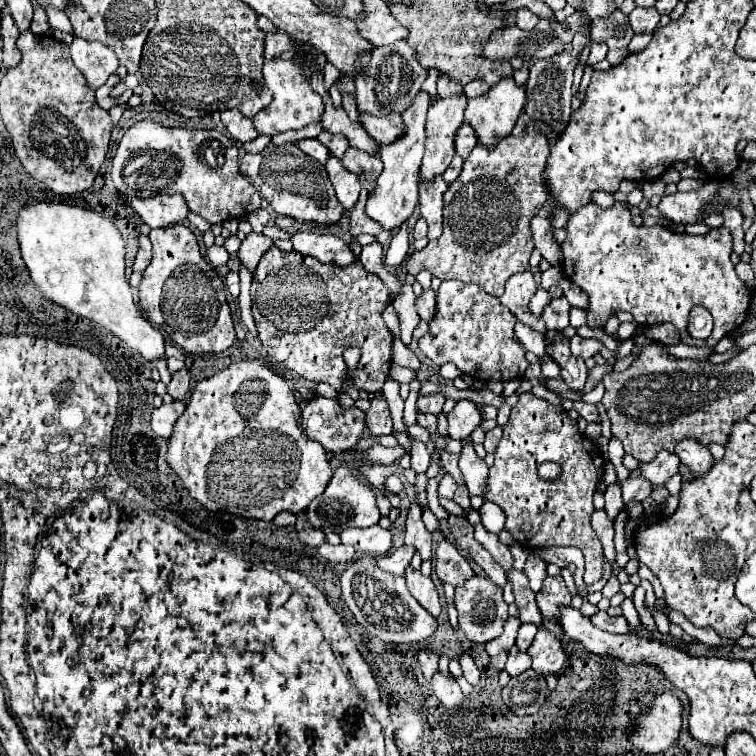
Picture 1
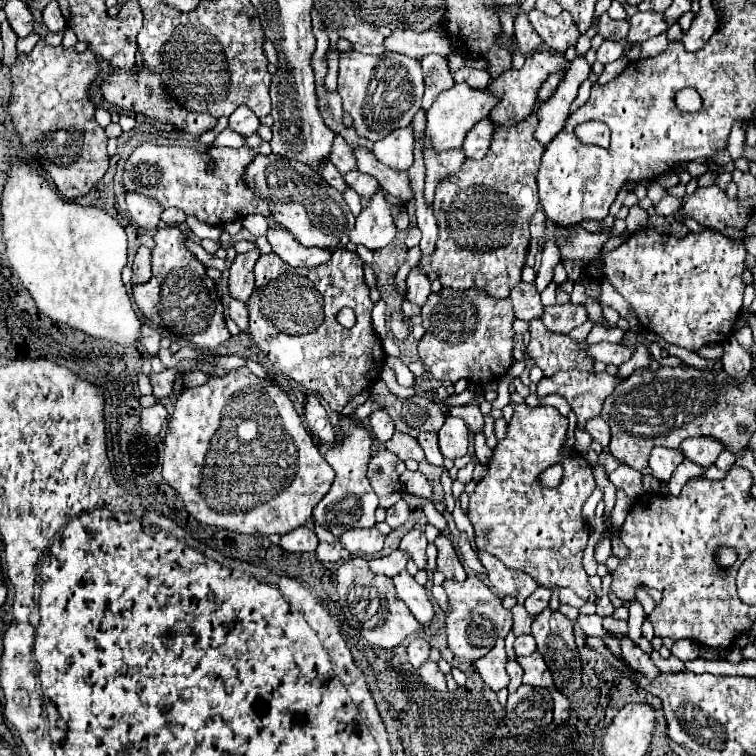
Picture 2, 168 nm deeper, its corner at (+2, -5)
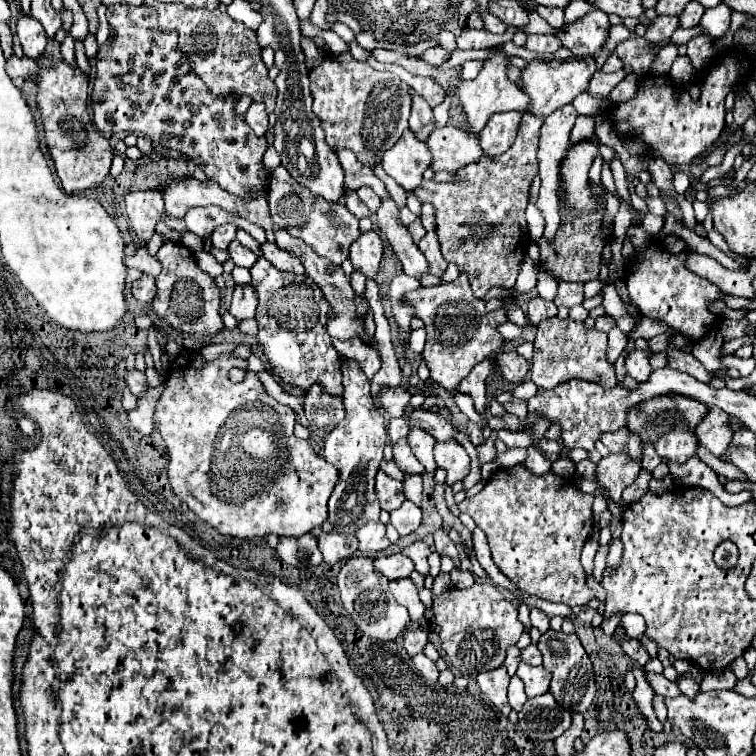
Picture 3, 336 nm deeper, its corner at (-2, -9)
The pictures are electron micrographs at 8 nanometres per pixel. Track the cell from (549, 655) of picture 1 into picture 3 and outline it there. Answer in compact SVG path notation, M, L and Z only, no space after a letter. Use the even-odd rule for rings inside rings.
M520 663L516 675L522 679L528 697L536 697L536 695L542 695L548 691L550 671L546 671L544 667L532 667L532 665Z

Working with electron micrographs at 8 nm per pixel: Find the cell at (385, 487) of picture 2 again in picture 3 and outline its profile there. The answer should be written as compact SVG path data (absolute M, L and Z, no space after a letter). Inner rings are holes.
M378 471L378 475L376 475L376 495L378 495L378 503L384 511L394 511L404 503L402 483L388 477L384 471Z

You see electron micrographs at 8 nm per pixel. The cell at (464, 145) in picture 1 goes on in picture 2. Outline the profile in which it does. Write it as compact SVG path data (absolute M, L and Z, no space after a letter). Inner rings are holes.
M482 119L478 121L466 135L462 151L466 155L466 159L480 159L486 155L486 149L490 145L494 133L494 125L490 123L490 119Z

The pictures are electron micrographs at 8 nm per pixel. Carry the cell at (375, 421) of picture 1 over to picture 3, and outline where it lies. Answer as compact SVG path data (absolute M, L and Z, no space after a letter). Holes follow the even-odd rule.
M404 415L392 419L390 425L388 425L388 435L390 435L392 443L396 443L396 441L402 439L402 437L406 437L408 431L410 431L410 423L408 423L408 419L406 419Z

